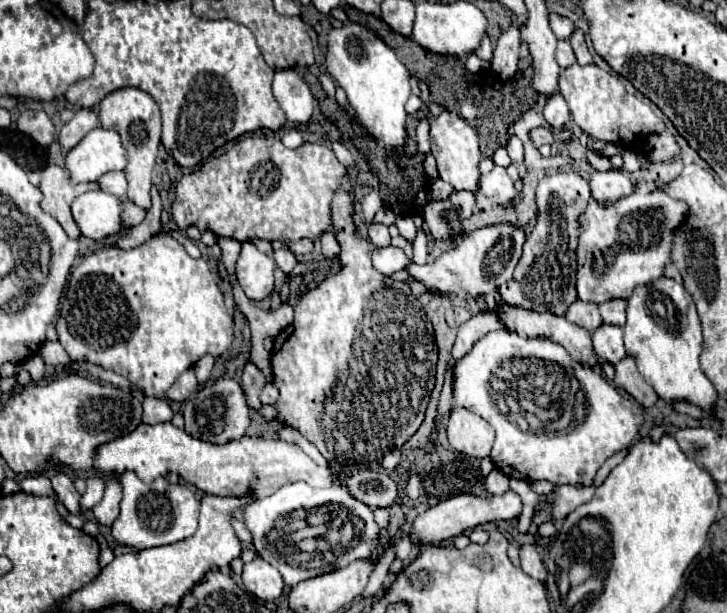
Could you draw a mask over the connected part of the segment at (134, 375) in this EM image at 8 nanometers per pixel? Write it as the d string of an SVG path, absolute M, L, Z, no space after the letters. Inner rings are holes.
M162 235L162 237L152 237L144 245L134 247L130 251L116 249L116 247L106 247L106 249L100 249L100 251L96 251L92 255L86 255L72 269L70 283L68 283L68 289L66 289L66 295L64 295L64 301L62 301L60 317L58 317L58 323L56 323L56 331L58 331L58 337L60 337L62 347L68 351L68 355L70 355L72 361L90 361L90 363L100 365L104 369L112 369L114 373L130 379L130 383L136 389L144 391L148 397L164 397L164 393L178 379L178 375L182 375L186 369L190 369L202 355L210 353L210 355L218 357L220 353L224 353L230 347L230 343L234 339L234 321L226 313L224 297L222 297L222 293L218 289L218 283L212 277L206 261L204 259L192 259L186 253L186 249L176 239L172 239L170 235Z

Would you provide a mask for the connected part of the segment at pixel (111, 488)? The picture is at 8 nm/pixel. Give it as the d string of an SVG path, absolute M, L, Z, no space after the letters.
M106 477L106 491L102 501L92 509L96 521L100 525L110 525L118 513L120 513L120 497L122 497L122 485L116 477Z

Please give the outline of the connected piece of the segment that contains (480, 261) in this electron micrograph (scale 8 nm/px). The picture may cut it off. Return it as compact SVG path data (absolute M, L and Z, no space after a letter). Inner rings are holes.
M492 225L492 227L476 229L470 235L466 235L460 245L442 253L436 261L426 265L408 263L404 271L412 279L424 283L426 289L440 291L440 293L454 293L462 299L466 295L478 299L496 291L504 281L512 277L512 271L522 253L524 239L526 239L524 231L514 225Z

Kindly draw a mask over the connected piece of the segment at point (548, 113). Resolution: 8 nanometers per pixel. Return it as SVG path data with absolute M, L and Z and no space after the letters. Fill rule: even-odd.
M554 93L552 97L546 99L544 119L550 123L552 129L562 129L570 121L570 109L560 93Z

